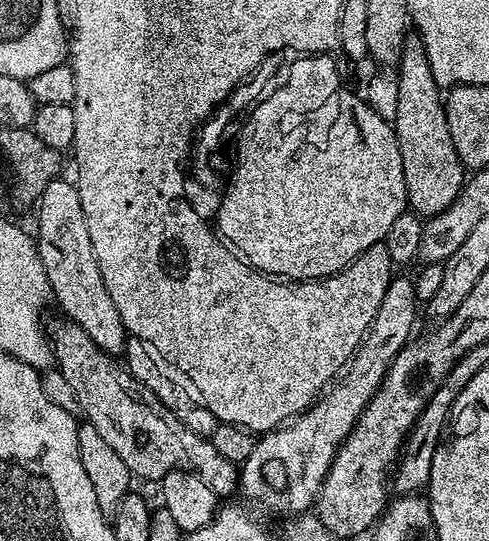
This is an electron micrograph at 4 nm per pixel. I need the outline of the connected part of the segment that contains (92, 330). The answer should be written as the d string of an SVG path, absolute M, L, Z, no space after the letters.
M59 177L53 179L51 183L42 191L42 194L38 196L36 200L36 208L38 207L38 235L36 231L36 242L38 244L38 256L40 261L44 265L44 273L46 274L46 280L50 286L50 295L58 302L58 307L63 316L69 319L71 323L78 323L80 329L84 329L84 333L88 333L88 337L92 337L92 341L96 341L96 345L100 345L100 349L104 349L107 355L113 355L115 357L121 356L126 349L126 340L128 338L128 332L126 327L120 321L120 313L116 310L116 305L112 301L112 297L108 297L108 289L104 285L104 277L100 277L100 265L96 265L96 253L92 253L92 237L88 237L88 221L84 221L84 208L80 205L80 193L77 186L73 182L70 183L65 177Z

